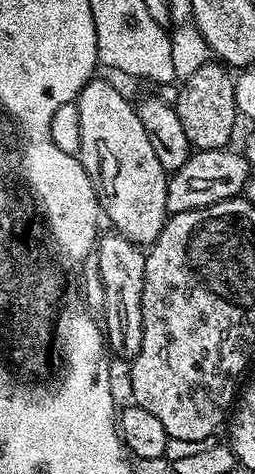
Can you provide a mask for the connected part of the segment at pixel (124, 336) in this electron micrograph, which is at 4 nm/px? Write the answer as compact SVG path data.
M107 231L98 238L97 260L100 281L105 289L105 340L114 356L116 353L124 363L130 363L141 351L141 287L145 279L145 253L120 233Z

